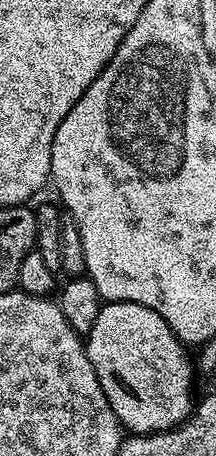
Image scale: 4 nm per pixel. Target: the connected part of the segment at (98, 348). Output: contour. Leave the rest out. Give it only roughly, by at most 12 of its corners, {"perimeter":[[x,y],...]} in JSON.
{"perimeter":[[102,303],[84,346],[126,433],[188,420],[195,364],[155,310]]}

